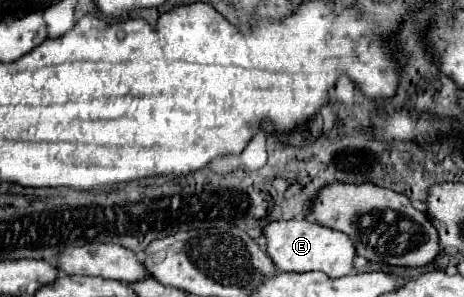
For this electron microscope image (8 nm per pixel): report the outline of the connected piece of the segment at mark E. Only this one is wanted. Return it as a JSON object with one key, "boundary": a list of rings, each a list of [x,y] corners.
{"boundary":[[[292,218],[292,220],[280,220],[270,222],[262,228],[262,236],[266,238],[266,252],[270,260],[274,262],[276,270],[280,272],[310,272],[320,270],[332,278],[342,278],[354,270],[352,260],[356,256],[356,250],[350,242],[350,238],[342,232],[330,230],[320,226],[312,218]]]}

